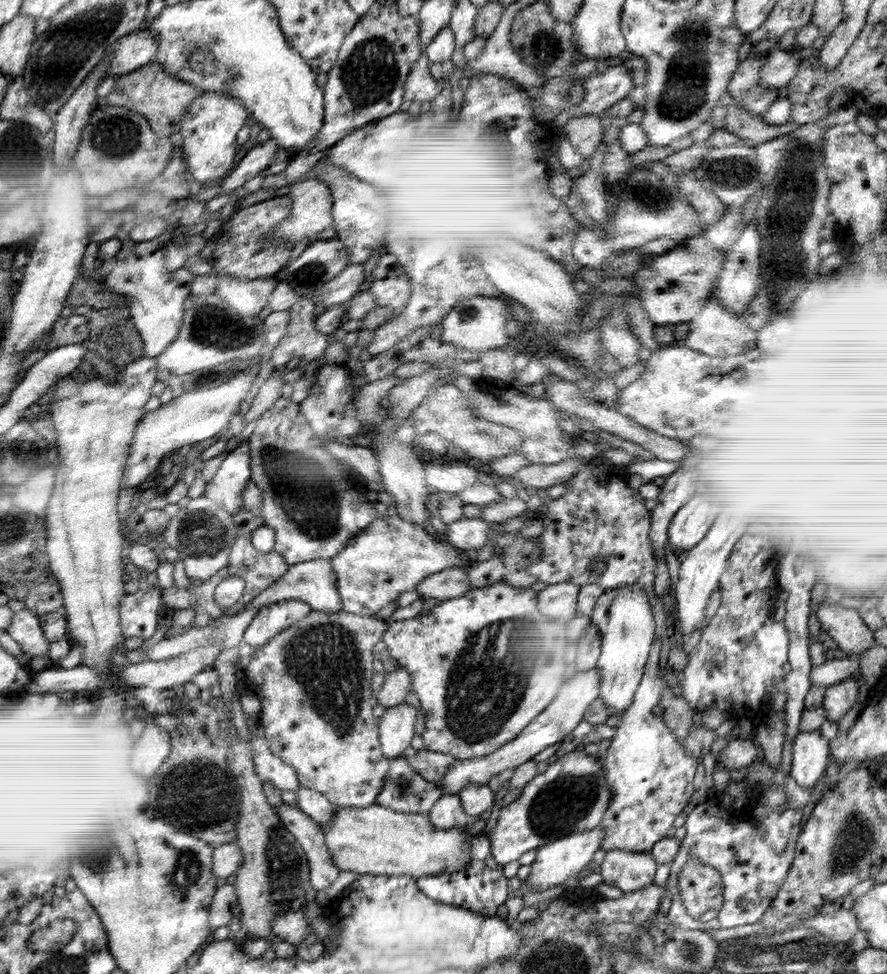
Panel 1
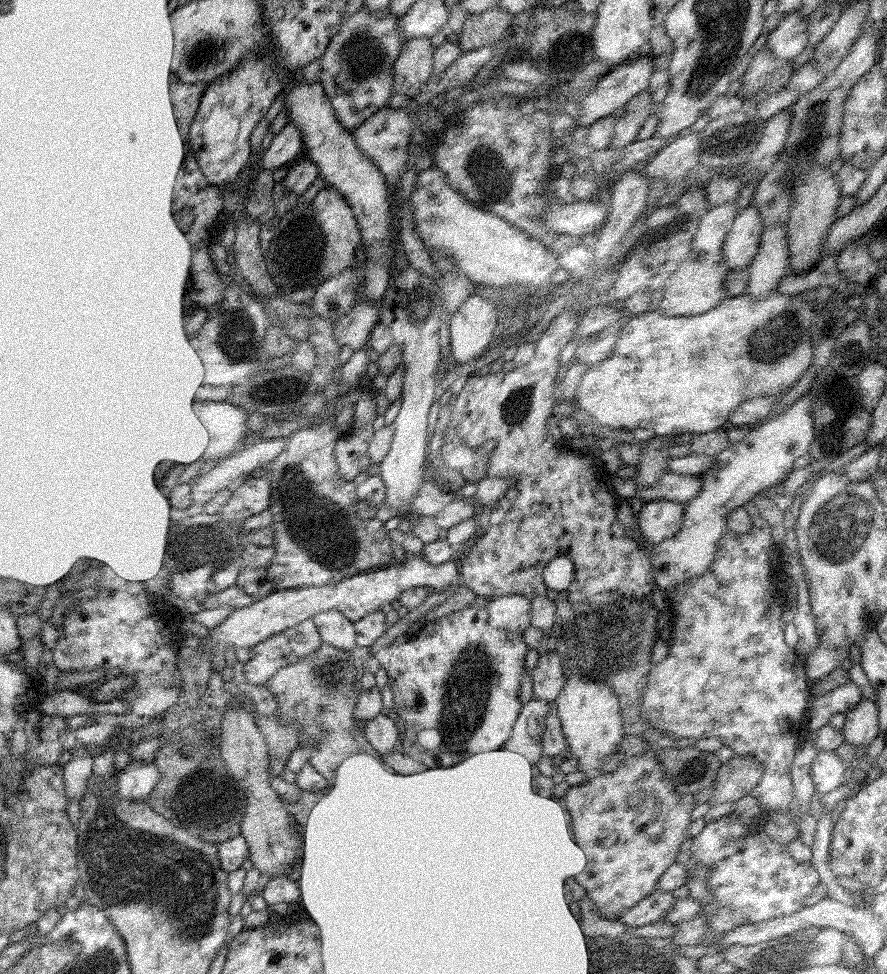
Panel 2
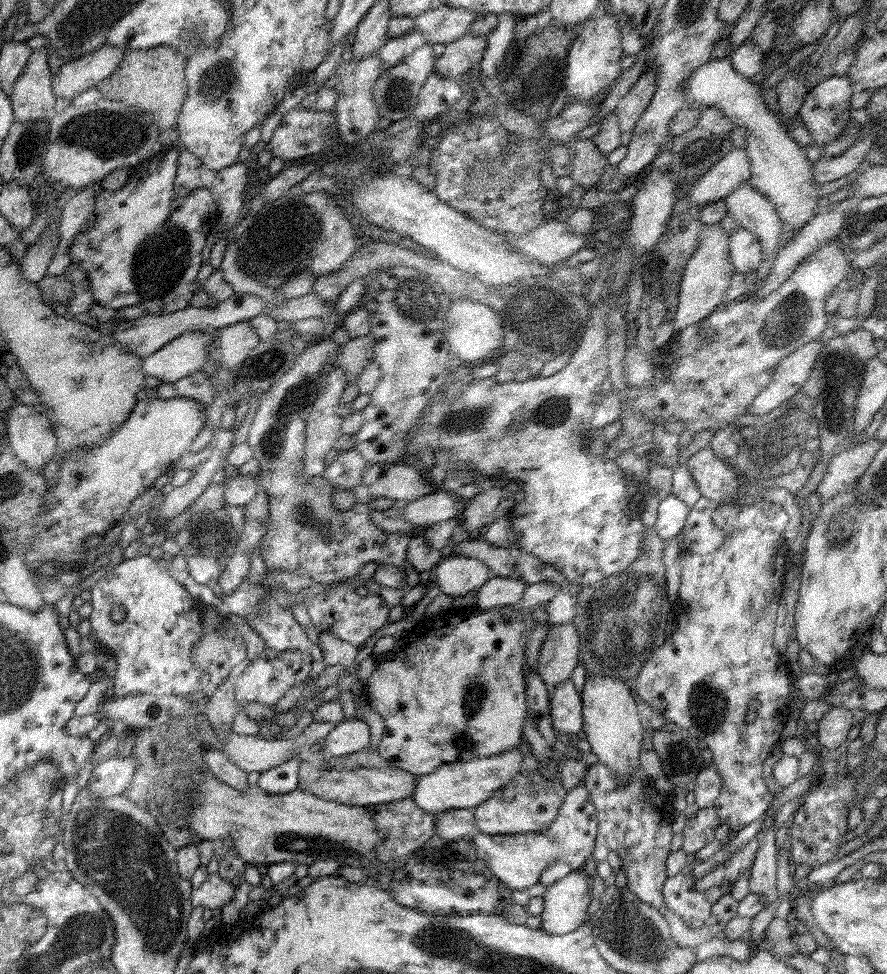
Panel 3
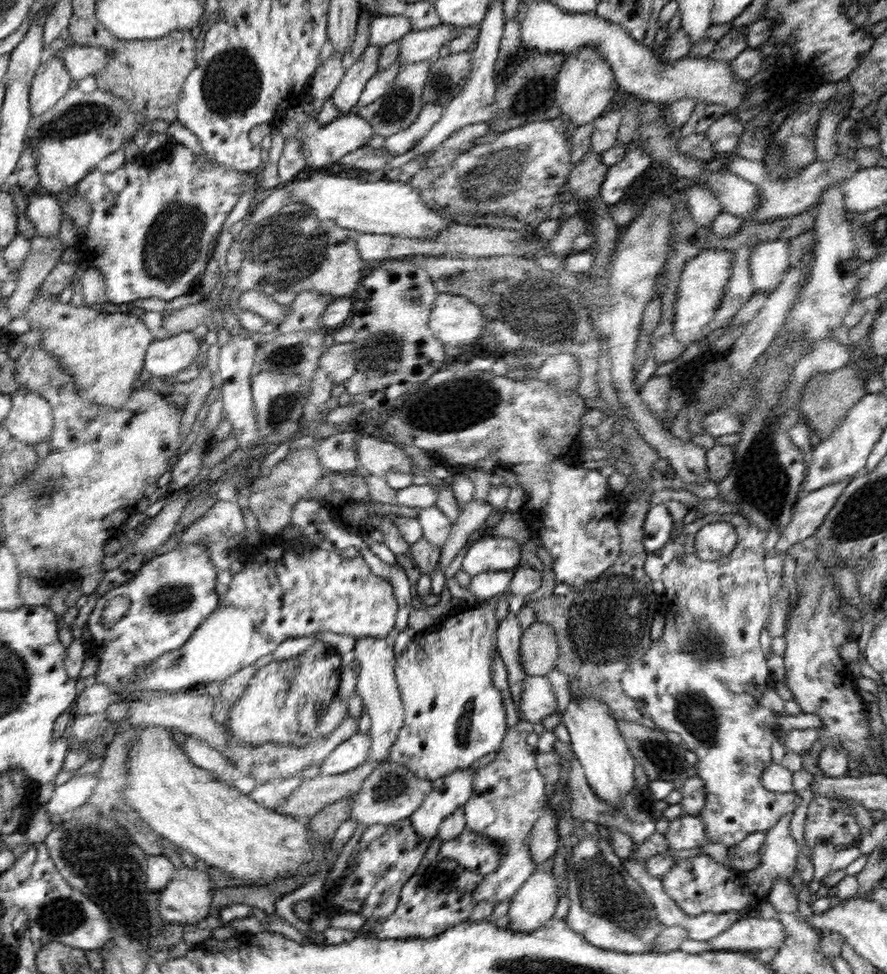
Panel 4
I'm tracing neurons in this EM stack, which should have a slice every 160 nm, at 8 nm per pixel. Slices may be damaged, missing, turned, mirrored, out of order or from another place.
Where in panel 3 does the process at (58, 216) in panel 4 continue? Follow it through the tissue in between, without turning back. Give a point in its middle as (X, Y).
(17, 204)

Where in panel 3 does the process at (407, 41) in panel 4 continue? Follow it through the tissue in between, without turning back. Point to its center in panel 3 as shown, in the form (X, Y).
(444, 25)

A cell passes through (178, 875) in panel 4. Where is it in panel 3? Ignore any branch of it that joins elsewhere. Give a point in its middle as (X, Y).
(215, 893)

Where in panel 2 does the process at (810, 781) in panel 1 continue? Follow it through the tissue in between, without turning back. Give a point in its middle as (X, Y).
(830, 771)

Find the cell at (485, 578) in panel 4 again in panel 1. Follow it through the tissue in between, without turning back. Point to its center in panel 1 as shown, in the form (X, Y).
(559, 601)

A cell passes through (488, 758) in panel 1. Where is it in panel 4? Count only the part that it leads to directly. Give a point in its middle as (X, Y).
(451, 794)

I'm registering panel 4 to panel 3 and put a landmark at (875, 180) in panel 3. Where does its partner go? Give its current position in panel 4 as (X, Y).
(886, 185)

